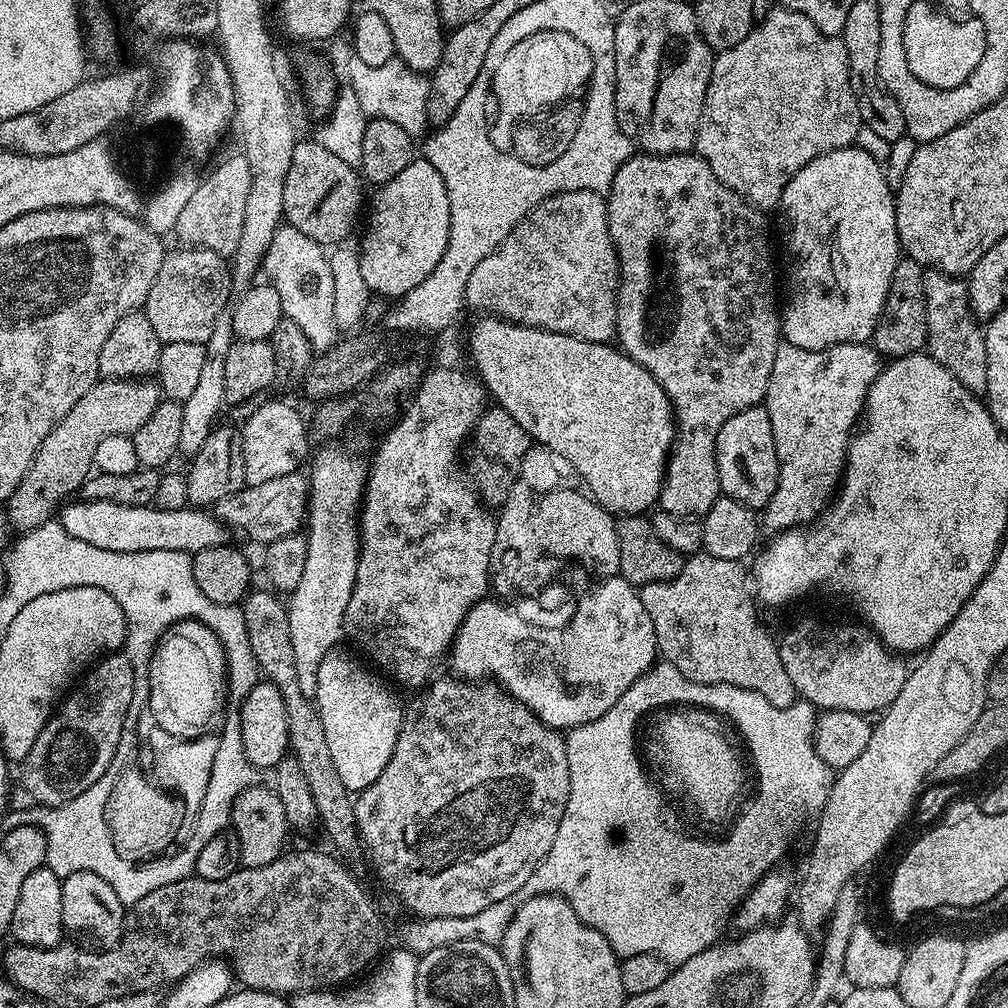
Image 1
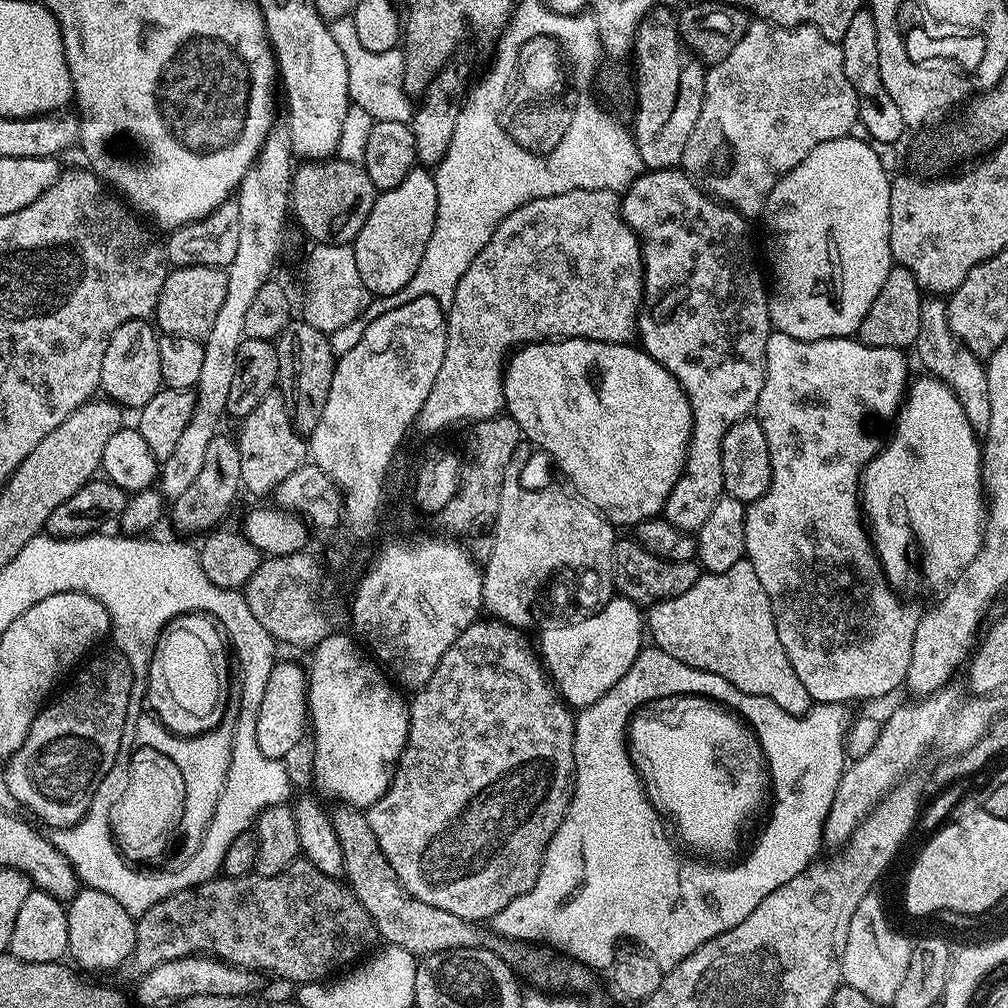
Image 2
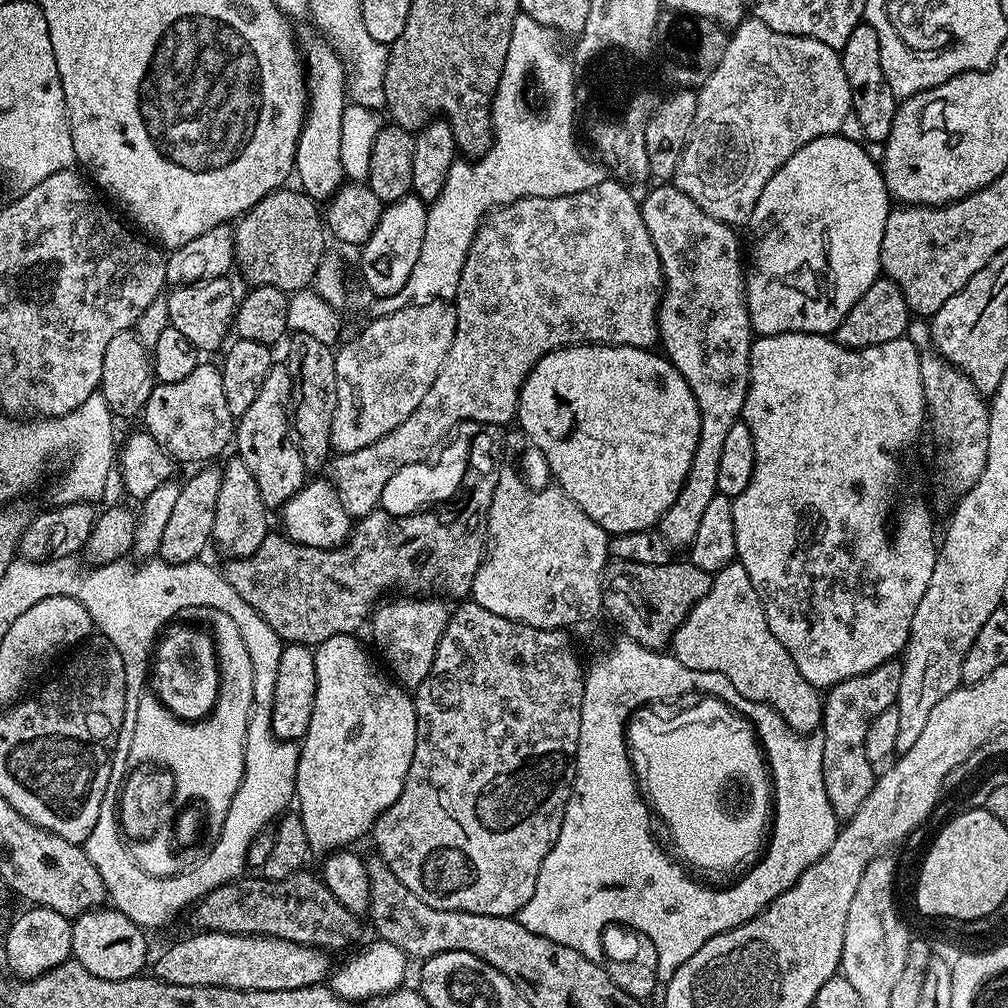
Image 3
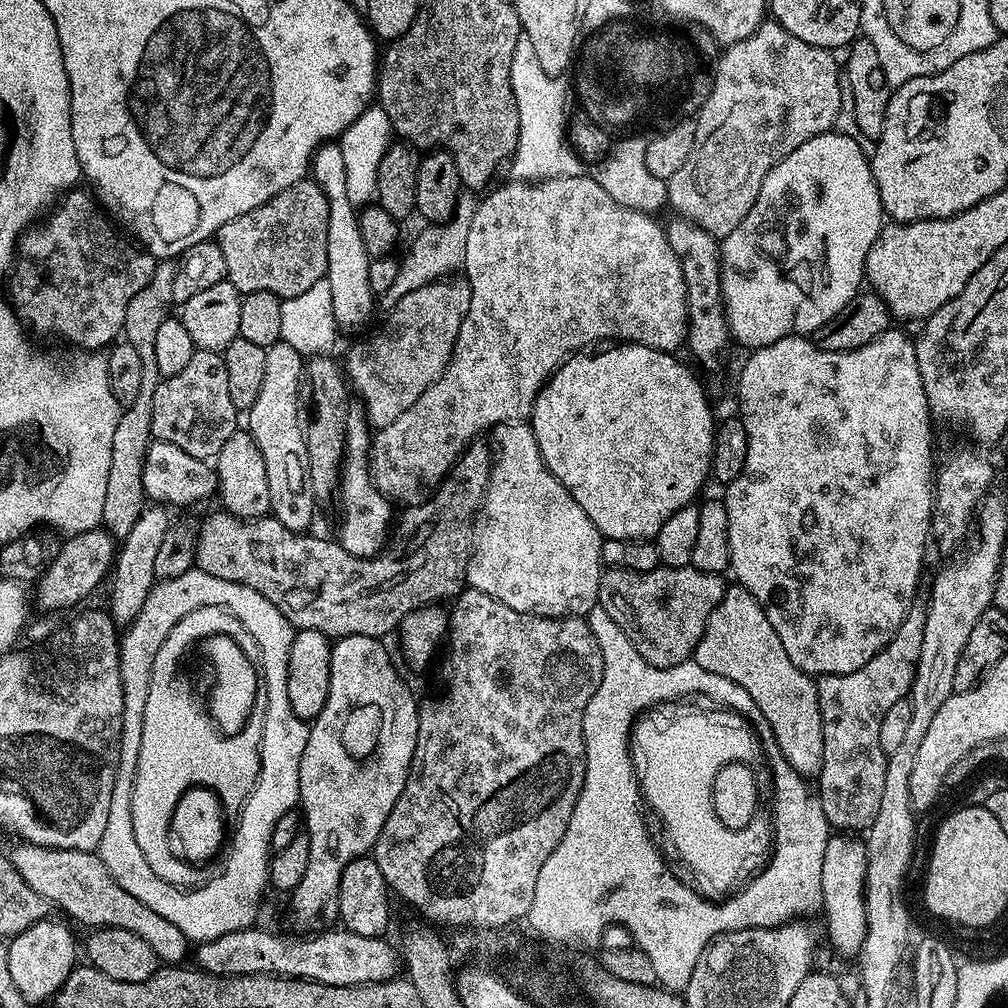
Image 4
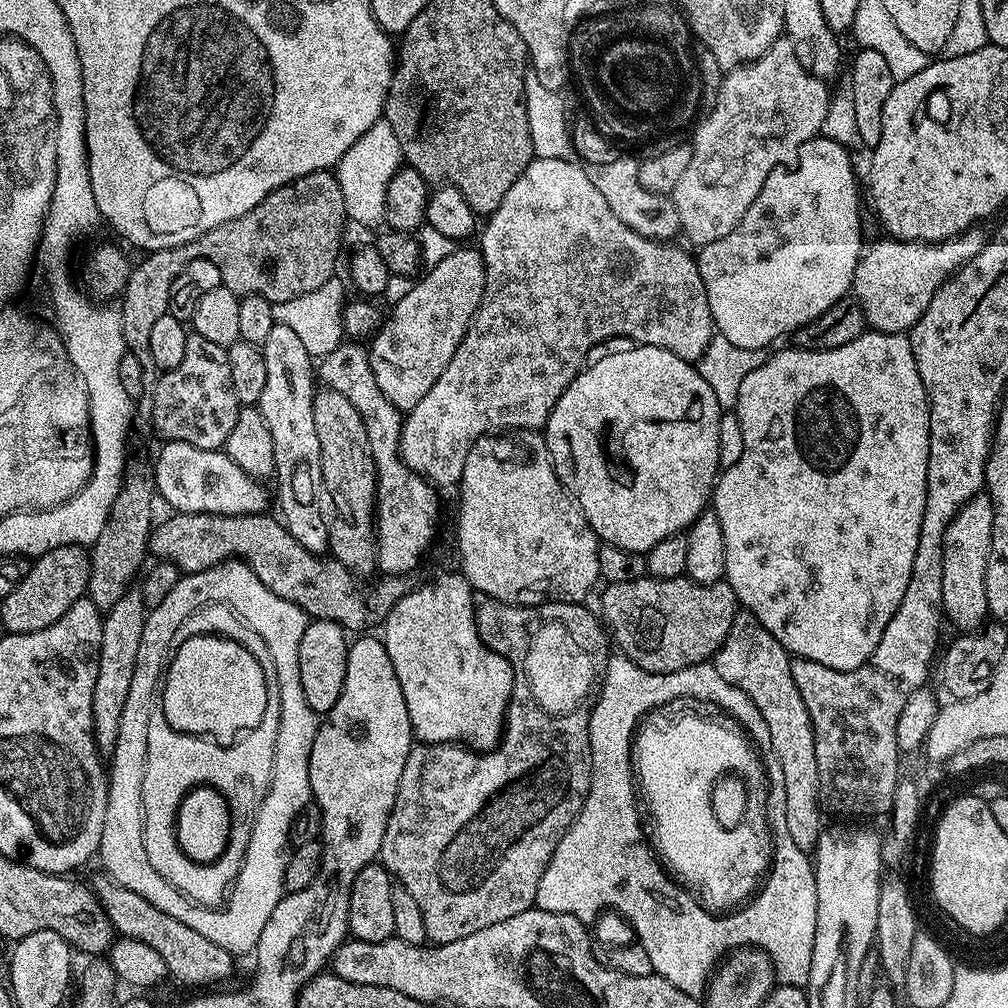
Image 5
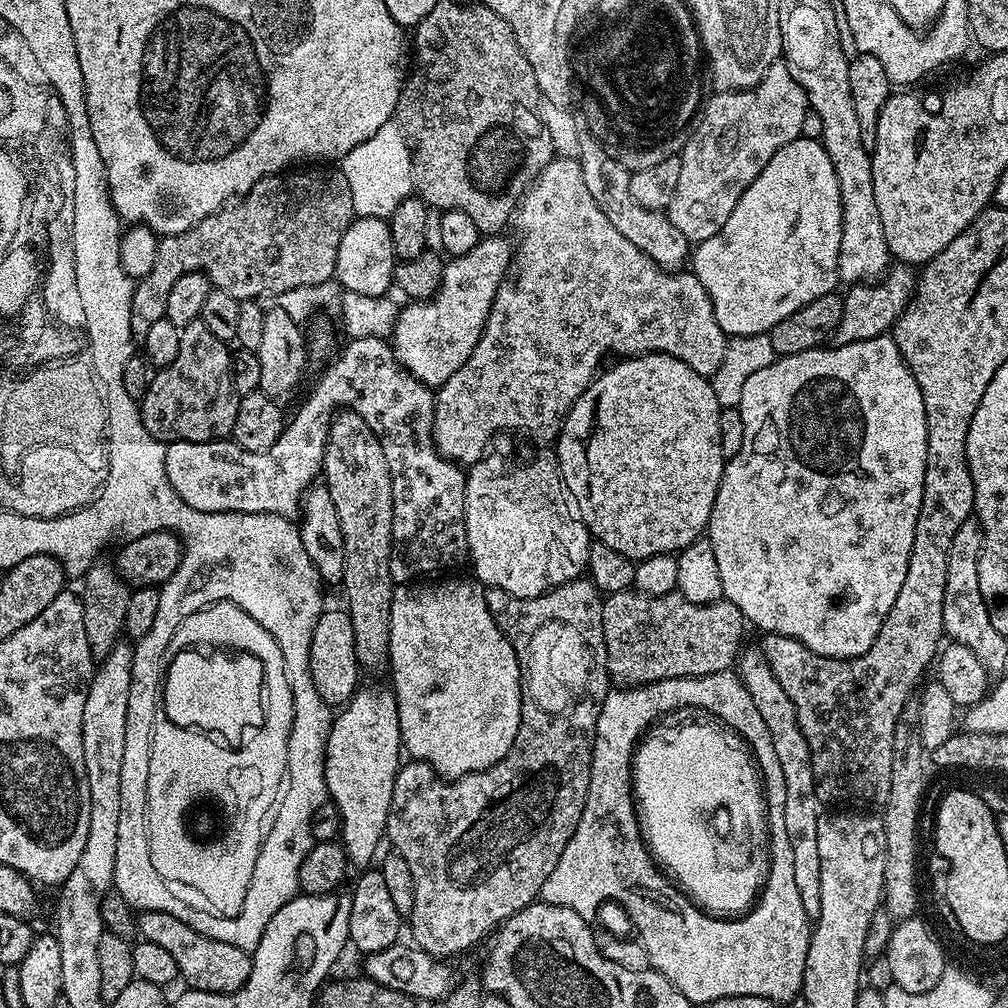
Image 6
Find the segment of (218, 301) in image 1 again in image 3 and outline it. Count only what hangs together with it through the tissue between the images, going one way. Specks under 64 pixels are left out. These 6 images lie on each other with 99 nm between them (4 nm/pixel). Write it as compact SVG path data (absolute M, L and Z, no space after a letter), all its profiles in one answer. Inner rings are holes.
M219 276L213 280L198 282L197 284L181 284L173 287L172 293L170 293L171 291L167 293L167 323L174 330L180 331L185 338L190 338L196 351L201 354L216 352L220 347L223 349L233 331L238 307L238 292L236 296L236 288L230 281L228 276Z

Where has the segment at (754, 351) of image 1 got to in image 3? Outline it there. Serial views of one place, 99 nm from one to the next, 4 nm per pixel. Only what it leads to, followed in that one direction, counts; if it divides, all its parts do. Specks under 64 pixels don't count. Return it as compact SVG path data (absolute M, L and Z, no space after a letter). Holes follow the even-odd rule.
M660 182L645 194L639 201L642 222L646 222L646 230L650 230L650 238L654 238L654 248L658 250L658 258L664 275L664 295L660 298L659 347L663 355L686 378L700 411L700 437L698 450L694 452L694 462L690 464L690 474L682 490L678 490L678 498L674 498L674 506L662 514L658 525L662 538L670 542L673 550L691 549L694 537L698 535L698 525L706 510L710 498L718 493L718 462L722 459L722 446L726 442L726 433L741 419L748 383L750 382L750 346L754 339L748 303L744 297L744 281L746 268L742 263L742 240L736 237L737 229L726 222L718 222L718 218L710 218L694 198L676 187L672 182Z

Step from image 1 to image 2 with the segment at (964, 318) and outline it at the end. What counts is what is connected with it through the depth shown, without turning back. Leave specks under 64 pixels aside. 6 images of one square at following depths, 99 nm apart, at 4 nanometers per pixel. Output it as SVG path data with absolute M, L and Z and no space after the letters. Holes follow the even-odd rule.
M931 294L921 299L922 314L918 318L918 338L914 353L920 359L925 373L935 376L950 388L954 398L962 402L962 410L970 420L970 426L978 434L987 433L990 426L990 382L985 361L970 351L950 330L948 306L941 297Z

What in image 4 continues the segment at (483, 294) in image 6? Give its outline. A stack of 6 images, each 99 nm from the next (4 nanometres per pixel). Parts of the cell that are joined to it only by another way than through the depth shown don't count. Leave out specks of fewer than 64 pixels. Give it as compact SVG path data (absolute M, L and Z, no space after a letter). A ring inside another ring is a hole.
M445 278L426 284L418 290L410 290L397 305L387 313L388 324L380 328L369 340L361 339L348 352L348 368L346 364L346 380L351 391L360 395L359 403L368 414L369 425L379 430L398 414L410 410L422 393L444 373L450 362L454 342L458 338L458 330L462 326L462 318L466 318L466 310L470 310L470 286L463 278Z

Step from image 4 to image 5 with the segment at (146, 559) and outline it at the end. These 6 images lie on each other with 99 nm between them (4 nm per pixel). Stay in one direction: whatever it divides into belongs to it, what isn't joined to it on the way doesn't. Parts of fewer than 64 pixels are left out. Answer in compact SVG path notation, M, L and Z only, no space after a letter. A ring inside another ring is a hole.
M129 587L118 602L114 602L112 608L103 613L102 619L102 646L98 654L98 679L94 682L94 738L100 751L101 757L111 757L114 750L114 742L118 738L118 722L122 722L122 706L126 706L126 693L130 690L130 681L134 678L134 662L138 662L138 646L142 642L142 630L144 629L144 617L146 615L146 605L139 587Z

